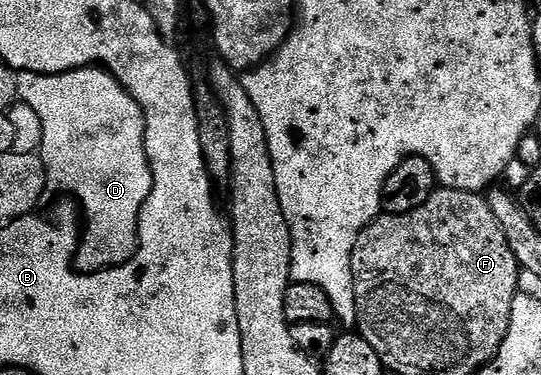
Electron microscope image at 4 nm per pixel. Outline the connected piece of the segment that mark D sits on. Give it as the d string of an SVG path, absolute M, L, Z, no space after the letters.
M99 65L78 67L76 71L66 71L65 73L57 73L56 75L38 75L32 71L21 71L18 72L16 81L19 86L18 98L22 102L27 103L37 113L38 117L41 117L41 124L44 129L41 156L44 168L47 170L47 186L51 191L60 191L63 194L60 196L70 197L74 200L81 212L83 224L81 227L79 247L75 250L75 261L73 264L75 270L85 275L92 275L98 271L108 271L114 267L128 266L134 260L135 252L139 249L139 218L141 217L141 209L153 189L153 173L151 172L149 157L145 149L145 117L137 105L134 94L126 91L112 77L110 71Z

